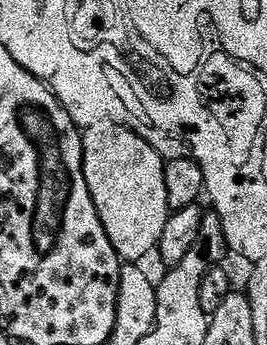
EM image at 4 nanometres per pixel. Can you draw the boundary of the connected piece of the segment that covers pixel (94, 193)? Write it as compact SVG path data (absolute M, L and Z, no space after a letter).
M115 120L99 122L97 126L84 129L81 145L83 146L83 170L95 210L115 246L118 256L125 262L141 262L145 255L156 253L157 244L163 238L163 226L167 226L171 211L167 202L167 189L164 182L166 161L139 134Z

